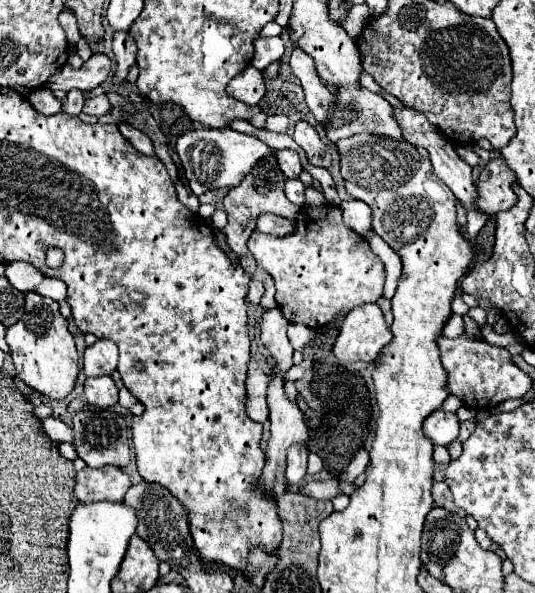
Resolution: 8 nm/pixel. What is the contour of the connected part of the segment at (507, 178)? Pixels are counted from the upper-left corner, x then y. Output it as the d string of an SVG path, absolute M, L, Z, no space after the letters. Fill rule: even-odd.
M500 157L490 159L490 163L482 169L480 179L476 181L476 209L486 213L488 217L494 217L500 211L508 211L516 203L516 195L512 191L512 183L516 181L516 175Z

